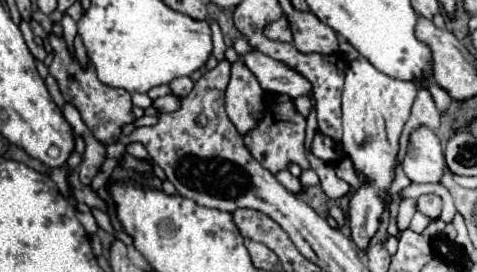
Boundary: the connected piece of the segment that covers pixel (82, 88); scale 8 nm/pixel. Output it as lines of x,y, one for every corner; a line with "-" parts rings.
51,33
49,43
51,43
53,51
55,51
53,61
49,65
49,73
57,79
65,101
72,103
79,109
85,125
89,127
89,131
93,133
93,137
97,141
101,141
101,143
117,141
119,133
121,133
121,127
125,123
135,121
135,117
131,113
131,95
124,89
112,88
101,83
91,65
89,65
87,71
83,71
81,65
77,63
77,59
71,57
71,53
67,51
67,45
65,45
63,37
57,37
57,35

